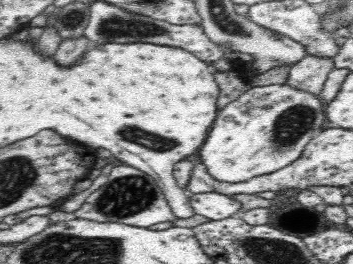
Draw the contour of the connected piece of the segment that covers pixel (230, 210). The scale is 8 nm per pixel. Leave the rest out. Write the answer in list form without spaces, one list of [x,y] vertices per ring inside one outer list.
[[[197,193],[190,195],[191,207],[197,215],[219,221],[240,215],[240,203],[233,198],[217,193]]]

